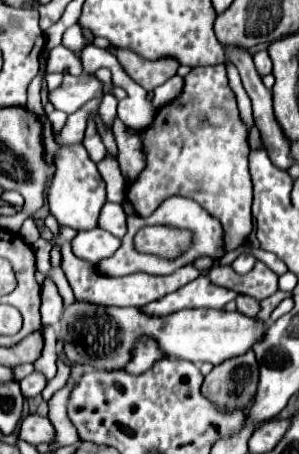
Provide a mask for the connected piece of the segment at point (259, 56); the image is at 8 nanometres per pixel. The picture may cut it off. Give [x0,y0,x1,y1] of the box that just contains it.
[253,49,273,77]

